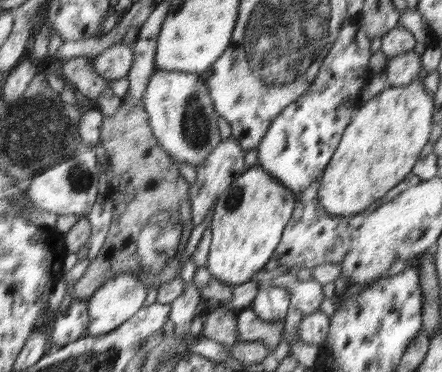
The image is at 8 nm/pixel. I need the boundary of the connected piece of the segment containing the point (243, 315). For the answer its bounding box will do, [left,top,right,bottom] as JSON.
[237,307,284,352]

